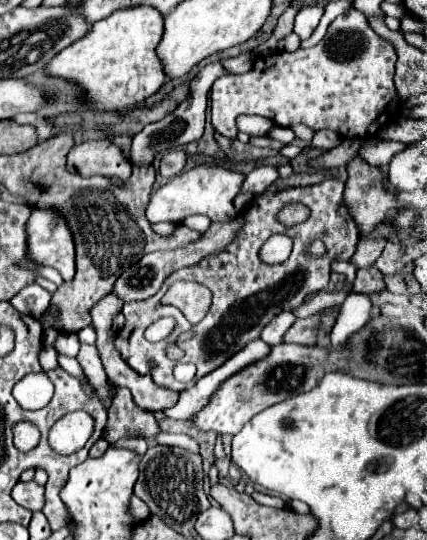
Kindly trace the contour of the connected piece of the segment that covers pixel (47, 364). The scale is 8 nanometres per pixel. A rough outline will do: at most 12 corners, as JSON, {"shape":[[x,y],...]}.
{"shape":[[44,347],[39,362],[45,371],[57,368],[57,351]]}

